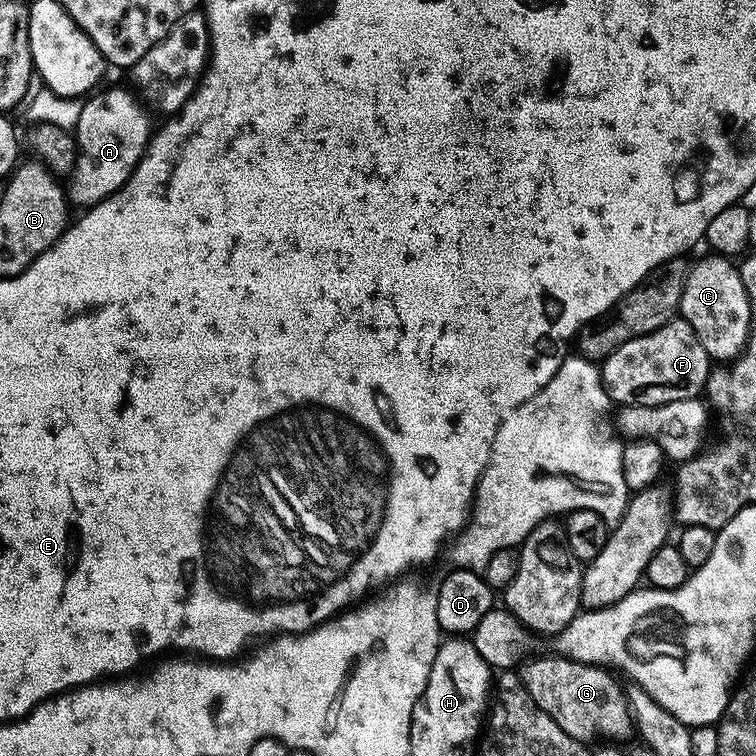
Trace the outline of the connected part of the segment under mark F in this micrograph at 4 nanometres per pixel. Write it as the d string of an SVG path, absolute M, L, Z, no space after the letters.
M673 318L666 322L666 326L658 326L658 330L618 346L618 350L602 362L604 389L608 392L609 401L616 406L662 406L666 402L695 400L705 391L709 371L710 358L702 342L698 342L698 334L694 334L692 327L682 318Z

